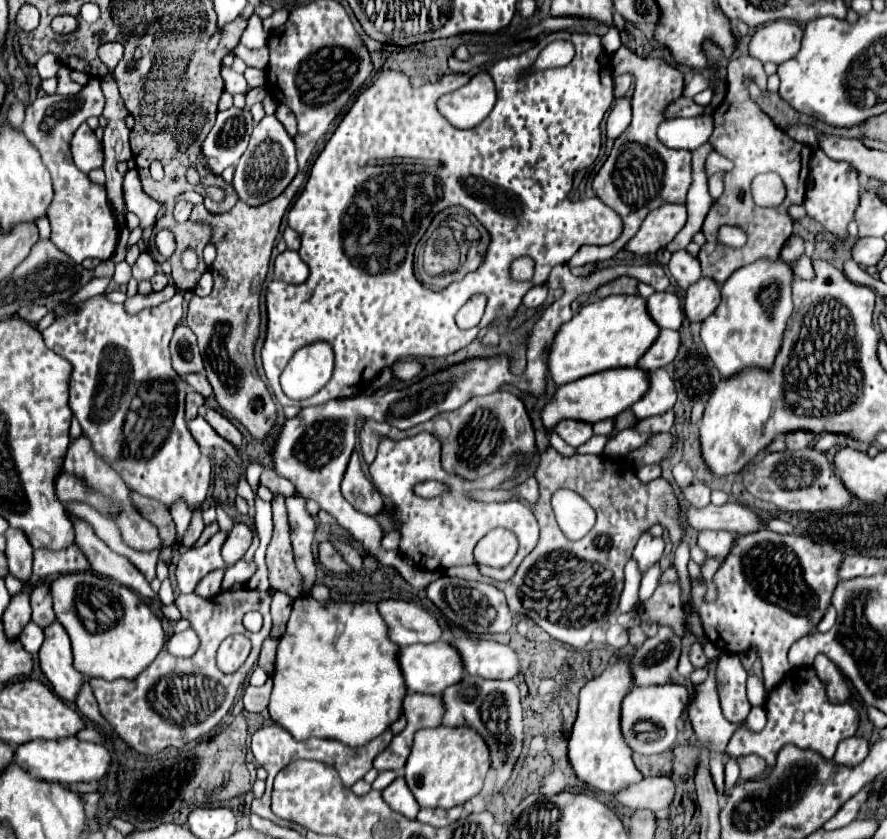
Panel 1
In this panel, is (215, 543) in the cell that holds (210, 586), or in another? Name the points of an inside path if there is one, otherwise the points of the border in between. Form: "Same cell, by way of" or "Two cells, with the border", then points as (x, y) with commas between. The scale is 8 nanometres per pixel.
Two cells, with the border (195, 593), (197, 585), (202, 581), (202, 578), (204, 578), (204, 576), (207, 576), (210, 572), (216, 571), (217, 569), (226, 569)

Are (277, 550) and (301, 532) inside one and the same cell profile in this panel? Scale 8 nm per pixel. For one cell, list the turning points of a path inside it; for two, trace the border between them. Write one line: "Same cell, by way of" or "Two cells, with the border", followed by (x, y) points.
Two cells, with the border (285, 499), (291, 528), (290, 538), (293, 546), (293, 555), (295, 556), (297, 571), (300, 571), (302, 579), (301, 596)

